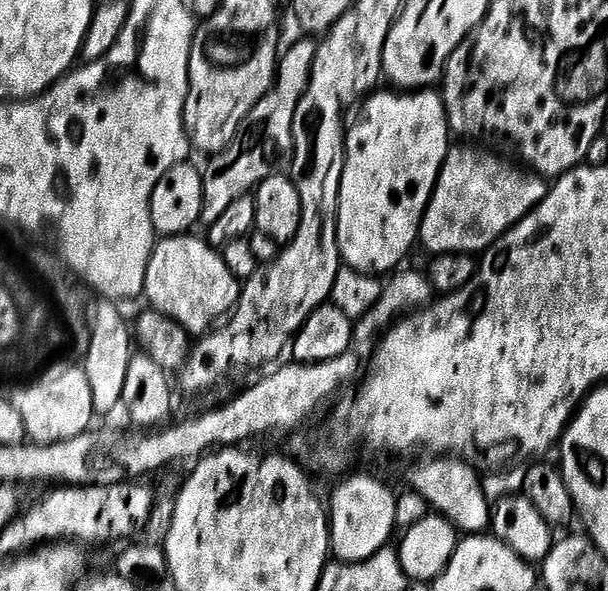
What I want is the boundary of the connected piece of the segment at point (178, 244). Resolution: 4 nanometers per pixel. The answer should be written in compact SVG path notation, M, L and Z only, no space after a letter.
M194 237L162 238L155 245L146 269L144 298L153 309L175 318L191 335L201 336L238 305L240 280L228 272L228 264L215 247Z

